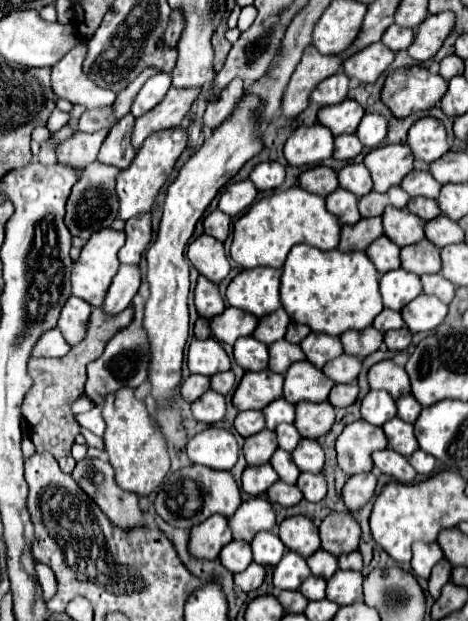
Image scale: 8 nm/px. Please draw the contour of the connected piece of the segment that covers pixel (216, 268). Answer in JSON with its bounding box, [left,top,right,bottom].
[187,235,231,283]

